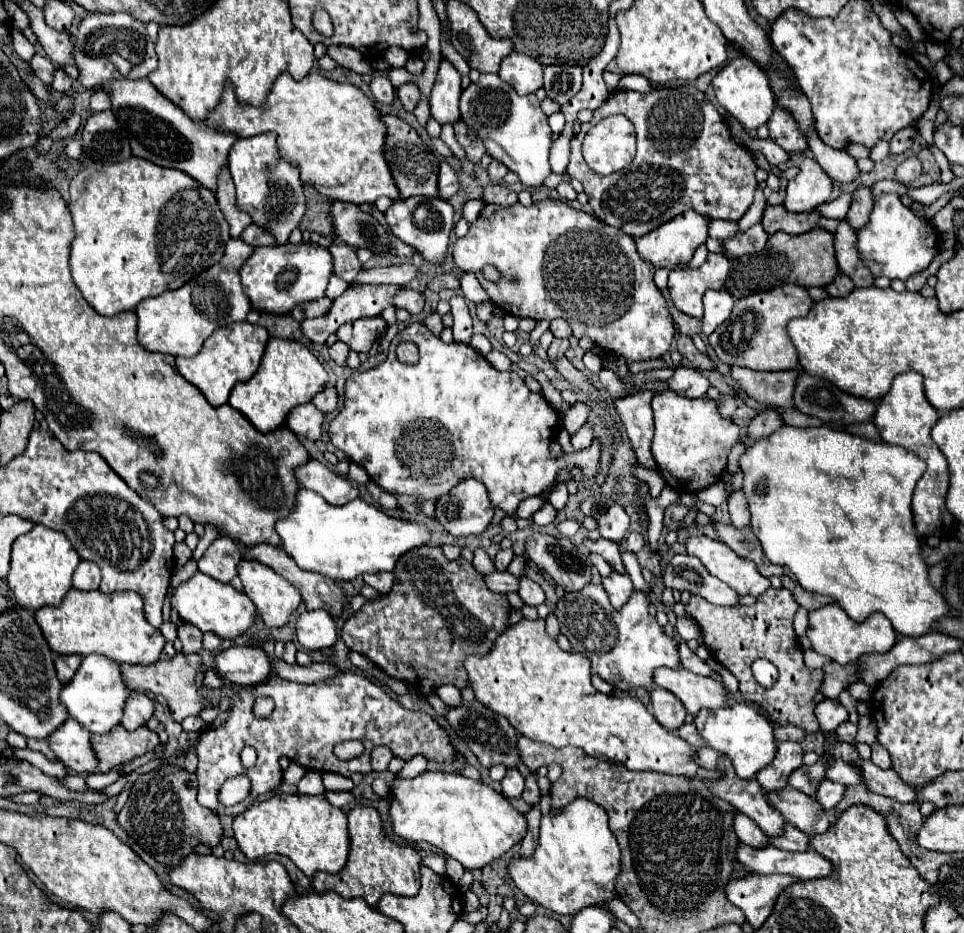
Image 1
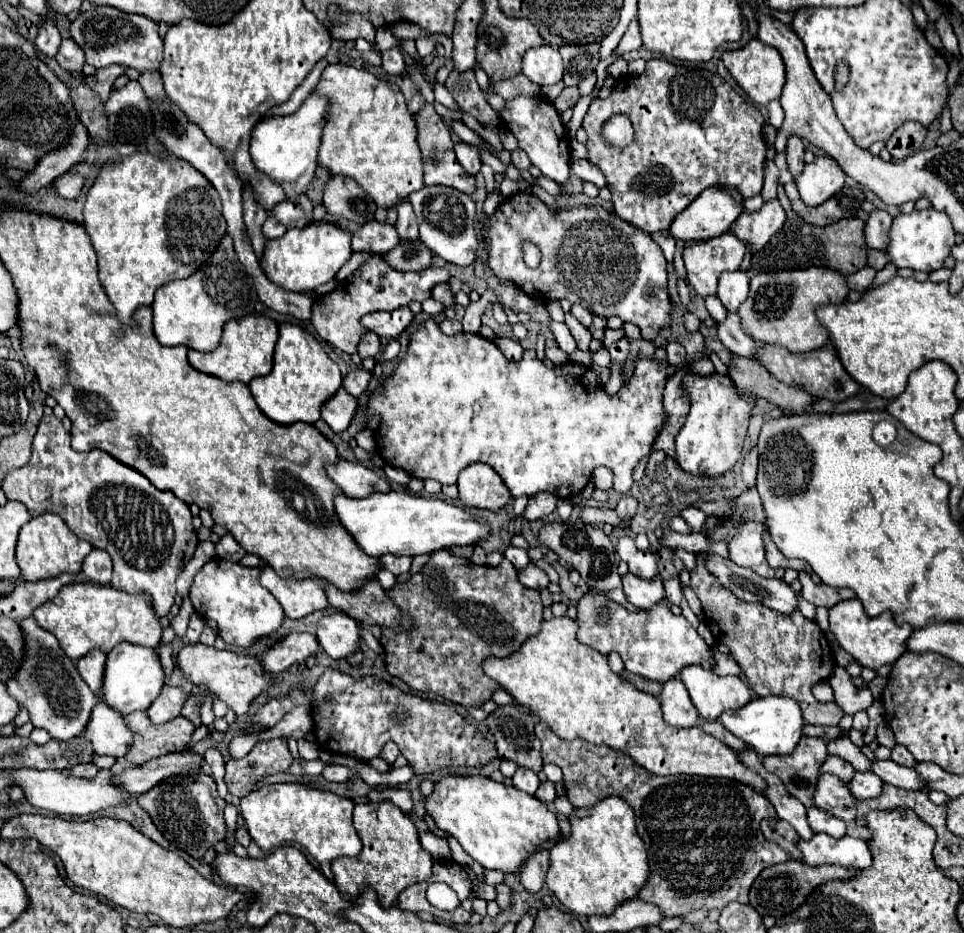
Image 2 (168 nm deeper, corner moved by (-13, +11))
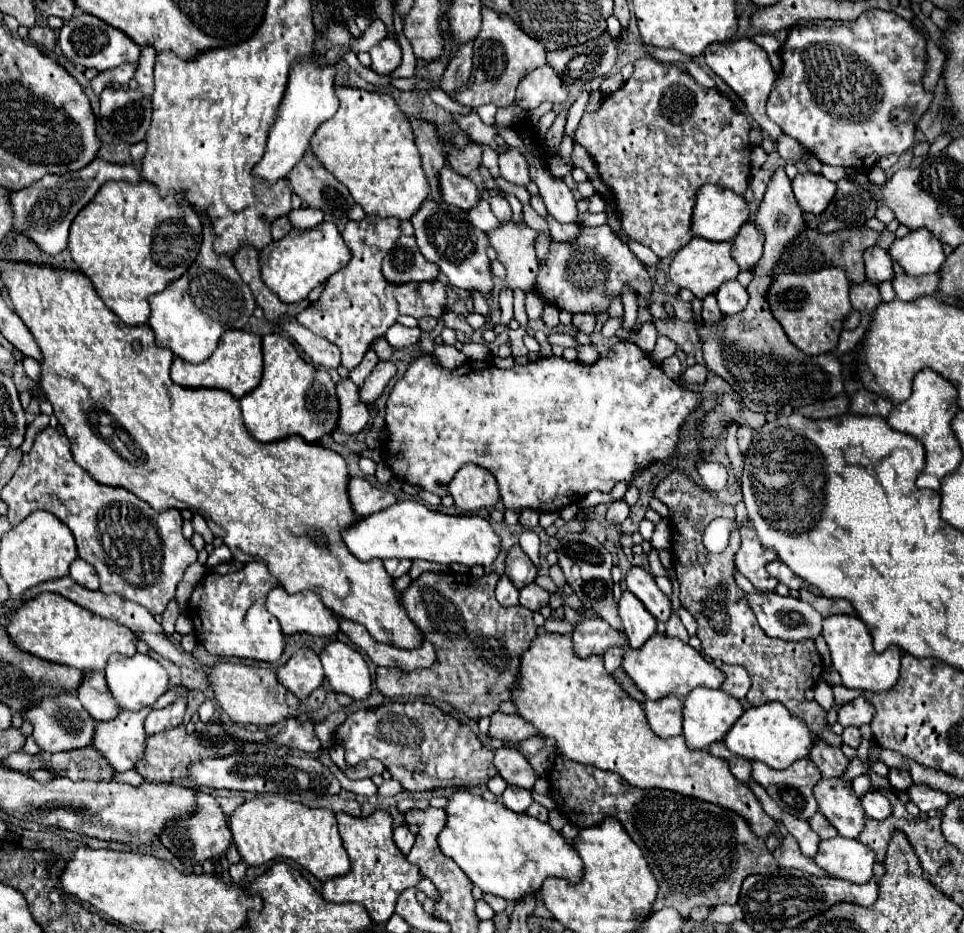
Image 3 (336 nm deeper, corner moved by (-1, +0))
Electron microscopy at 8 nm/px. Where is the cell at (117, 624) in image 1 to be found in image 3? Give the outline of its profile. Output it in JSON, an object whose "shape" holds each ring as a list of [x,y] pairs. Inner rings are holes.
{"shape":[[[49,592],[25,602],[23,608],[13,614],[13,620],[7,624],[7,632],[25,652],[33,652],[35,656],[49,662],[97,672],[105,670],[107,658],[115,652],[125,656],[137,654],[139,642],[137,634],[131,632],[127,626],[121,626],[115,620],[101,618],[71,600]]]}

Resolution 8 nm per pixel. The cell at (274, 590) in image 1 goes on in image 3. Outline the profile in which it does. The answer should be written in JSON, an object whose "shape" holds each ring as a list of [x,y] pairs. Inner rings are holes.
{"shape":[[[281,586],[269,590],[267,610],[279,620],[285,634],[309,632],[313,636],[333,636],[339,630],[337,616],[313,592],[287,594]]]}

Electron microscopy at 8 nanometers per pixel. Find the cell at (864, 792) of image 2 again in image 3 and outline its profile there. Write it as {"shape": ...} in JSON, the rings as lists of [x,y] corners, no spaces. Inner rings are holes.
{"shape":[[[869,790],[861,796],[861,806],[865,808],[865,814],[875,820],[883,820],[891,814],[889,800],[879,790]]]}

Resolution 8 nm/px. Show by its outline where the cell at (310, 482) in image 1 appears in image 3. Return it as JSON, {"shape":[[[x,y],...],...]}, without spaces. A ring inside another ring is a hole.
{"shape":[[[349,478],[347,492],[349,492],[353,512],[357,512],[357,516],[367,516],[367,514],[379,512],[397,502],[397,498],[391,492],[379,490],[363,478]]]}

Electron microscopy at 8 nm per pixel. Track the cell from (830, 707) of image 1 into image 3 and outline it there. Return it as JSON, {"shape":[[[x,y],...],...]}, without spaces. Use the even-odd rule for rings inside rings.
{"shape":[[[859,696],[853,702],[847,702],[847,704],[839,706],[837,714],[839,714],[839,724],[843,728],[847,728],[847,726],[863,726],[863,724],[871,722],[871,718],[875,714],[875,708],[863,696]]]}

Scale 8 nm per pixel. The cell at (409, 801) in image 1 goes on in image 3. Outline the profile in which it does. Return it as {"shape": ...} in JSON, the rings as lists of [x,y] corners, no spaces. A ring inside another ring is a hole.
{"shape":[[[457,790],[449,796],[449,804],[445,806],[445,812],[447,812],[447,824],[437,838],[439,848],[445,856],[453,858],[457,866],[467,874],[467,878],[475,886],[479,886],[483,892],[491,892],[505,900],[517,900],[523,894],[539,892],[543,880],[549,876],[567,878],[573,882],[581,876],[583,862],[579,854],[547,822],[539,822],[529,814],[517,814],[505,808],[501,802],[487,802],[483,796],[477,796],[465,790]]]}

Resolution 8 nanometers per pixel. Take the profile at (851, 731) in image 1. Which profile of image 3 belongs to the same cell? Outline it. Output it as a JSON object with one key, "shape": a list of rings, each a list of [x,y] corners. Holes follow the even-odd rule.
{"shape":[[[851,726],[851,728],[845,728],[845,732],[843,732],[843,744],[847,744],[847,746],[851,746],[851,748],[859,748],[859,744],[861,744],[861,733],[860,729],[857,726]]]}

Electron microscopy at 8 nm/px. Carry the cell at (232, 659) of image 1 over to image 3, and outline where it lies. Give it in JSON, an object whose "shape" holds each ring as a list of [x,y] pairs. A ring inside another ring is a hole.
{"shape":[[[301,648],[293,652],[291,658],[275,674],[277,674],[277,680],[287,690],[291,690],[301,702],[305,702],[309,694],[315,688],[319,688],[321,682],[325,680],[319,656],[309,648]]]}

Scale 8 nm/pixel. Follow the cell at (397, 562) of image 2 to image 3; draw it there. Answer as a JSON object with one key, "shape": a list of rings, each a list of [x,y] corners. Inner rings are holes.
{"shape":[[[383,560],[383,564],[385,564],[385,570],[391,578],[399,578],[409,572],[411,560]]]}

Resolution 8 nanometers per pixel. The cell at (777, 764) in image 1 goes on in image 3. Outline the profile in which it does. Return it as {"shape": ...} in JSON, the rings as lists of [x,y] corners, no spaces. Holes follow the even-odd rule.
{"shape":[[[797,760],[785,770],[773,770],[763,762],[753,762],[753,780],[791,816],[809,820],[817,812],[813,786],[821,780],[819,768],[809,760]]]}

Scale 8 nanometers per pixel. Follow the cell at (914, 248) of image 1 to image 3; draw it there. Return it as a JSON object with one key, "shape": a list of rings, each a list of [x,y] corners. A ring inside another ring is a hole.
{"shape":[[[927,228],[911,230],[907,236],[893,240],[889,254],[909,276],[935,274],[945,262],[941,242]]]}

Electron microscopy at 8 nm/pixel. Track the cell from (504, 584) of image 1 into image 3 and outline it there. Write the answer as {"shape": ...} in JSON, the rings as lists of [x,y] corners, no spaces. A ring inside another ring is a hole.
{"shape":[[[531,582],[519,590],[519,604],[529,610],[539,610],[541,606],[549,604],[549,592]]]}

